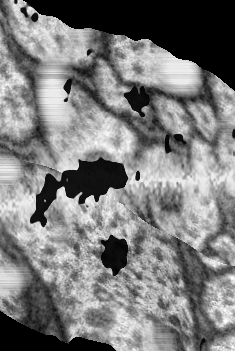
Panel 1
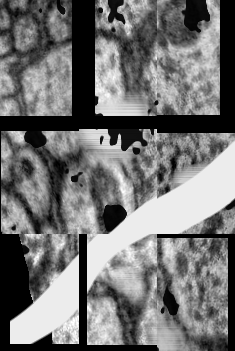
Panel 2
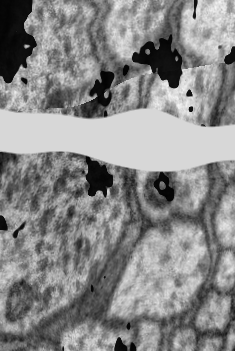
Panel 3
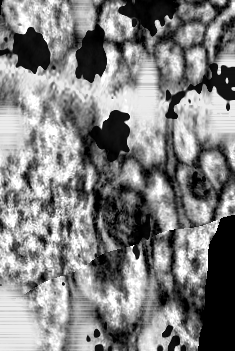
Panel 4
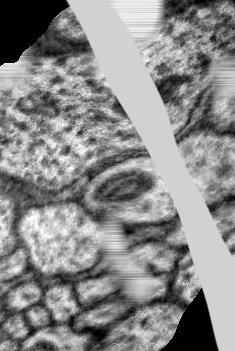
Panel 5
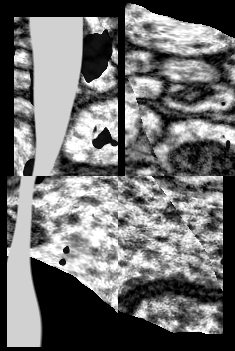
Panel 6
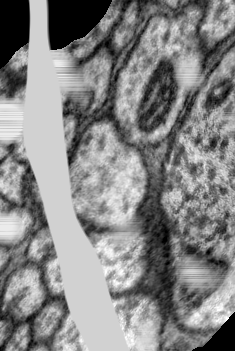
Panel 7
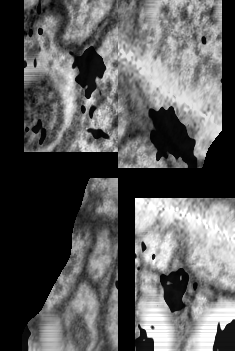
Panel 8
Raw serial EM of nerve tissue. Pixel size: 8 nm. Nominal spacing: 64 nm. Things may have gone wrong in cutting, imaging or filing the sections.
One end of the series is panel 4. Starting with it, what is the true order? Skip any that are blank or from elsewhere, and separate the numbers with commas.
4, 6, 8, 7, 2, 3, 5, 1

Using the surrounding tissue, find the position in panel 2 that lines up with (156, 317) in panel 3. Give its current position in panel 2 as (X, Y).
(56, 42)

